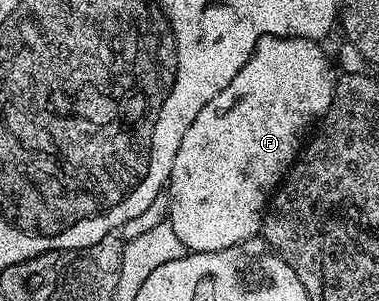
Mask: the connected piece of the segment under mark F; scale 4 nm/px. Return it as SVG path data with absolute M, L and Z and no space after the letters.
M260 38L247 64L239 70L239 76L187 128L187 136L183 136L179 152L175 152L175 164L171 164L167 183L167 221L186 251L219 252L260 235L265 211L303 149L305 129L313 121L314 125L324 118L333 102L335 73L328 56L317 46L320 45L308 38Z

